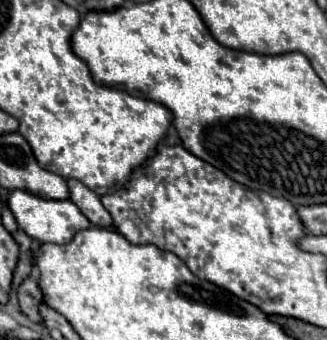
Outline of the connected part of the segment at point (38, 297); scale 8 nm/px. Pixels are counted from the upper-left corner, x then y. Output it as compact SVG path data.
M32 272L18 286L18 304L20 304L22 314L26 314L32 322L38 322L38 324L40 324L40 316L38 316L40 302L42 302L42 292L38 288L38 274Z

